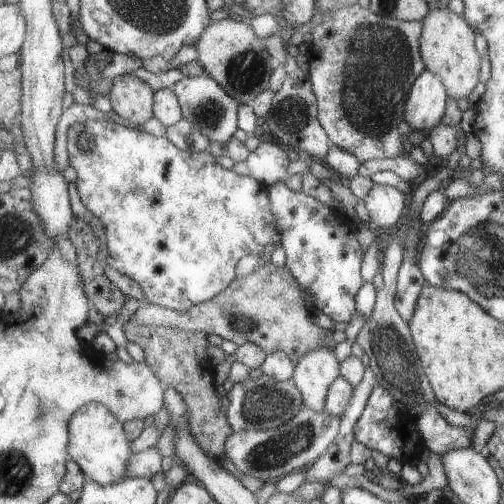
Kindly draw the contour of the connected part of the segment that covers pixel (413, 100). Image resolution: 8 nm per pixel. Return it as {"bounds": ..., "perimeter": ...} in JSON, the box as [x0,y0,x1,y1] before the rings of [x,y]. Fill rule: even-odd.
{"bounds":[406,70,448,130],"perimeter":[[[431,70],[415,82],[406,107],[406,122],[415,130],[433,130],[446,116],[448,98],[446,82]]]}

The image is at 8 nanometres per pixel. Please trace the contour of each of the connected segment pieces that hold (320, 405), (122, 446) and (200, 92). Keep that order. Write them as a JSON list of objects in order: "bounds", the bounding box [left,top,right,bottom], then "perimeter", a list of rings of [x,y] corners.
[{"bounds":[294,349,341,413],"perimeter":[[[320,349],[311,352],[299,365],[296,366],[294,382],[302,393],[304,404],[317,413],[325,413],[328,393],[331,384],[341,375],[340,361],[333,351]]]},{"bounds":[70,404,134,486],"perimeter":[[[87,404],[74,415],[70,423],[70,459],[75,460],[86,473],[86,476],[94,482],[108,486],[126,479],[133,456],[134,450],[127,437],[124,423],[105,404]]]},{"bounds":[173,73,241,144],"perimeter":[[[207,73],[202,76],[184,77],[173,86],[173,90],[179,98],[186,120],[207,135],[212,142],[229,144],[233,134],[239,130],[238,113],[241,105],[222,88],[218,81]]]}]

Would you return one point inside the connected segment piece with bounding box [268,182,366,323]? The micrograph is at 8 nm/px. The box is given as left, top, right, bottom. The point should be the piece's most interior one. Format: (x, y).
(322, 251)

